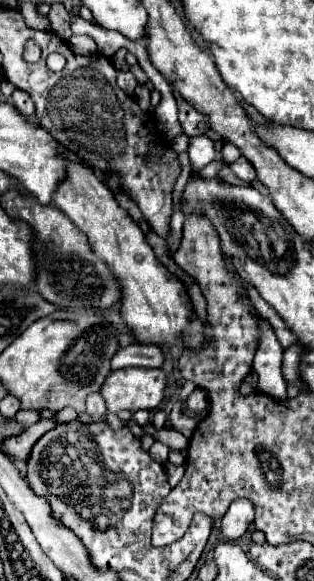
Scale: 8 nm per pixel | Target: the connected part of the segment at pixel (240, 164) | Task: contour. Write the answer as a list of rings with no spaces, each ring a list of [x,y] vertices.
[[[239,157],[237,161],[233,161],[233,163],[229,163],[229,169],[241,179],[241,181],[245,181],[245,183],[251,183],[257,175],[255,175],[255,167],[245,159],[245,157]]]

